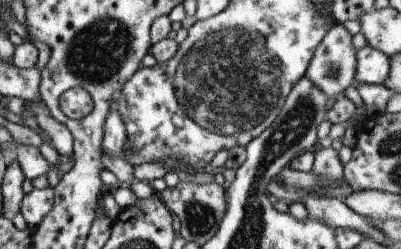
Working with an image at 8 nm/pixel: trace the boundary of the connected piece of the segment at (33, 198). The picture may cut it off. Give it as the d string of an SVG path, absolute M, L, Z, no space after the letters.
M50 185L44 189L34 188L24 195L20 204L20 213L31 231L34 231L42 223L42 218L50 213L54 205L54 188Z

